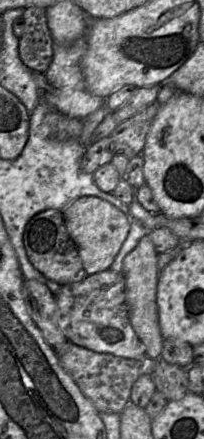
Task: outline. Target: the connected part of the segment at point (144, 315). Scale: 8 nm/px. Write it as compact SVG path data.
M145 235L141 238L138 245L125 256L122 266L131 326L145 346L146 356L155 360L160 359L163 342L156 303L156 291L159 276L157 256L158 254L155 251L149 235Z

